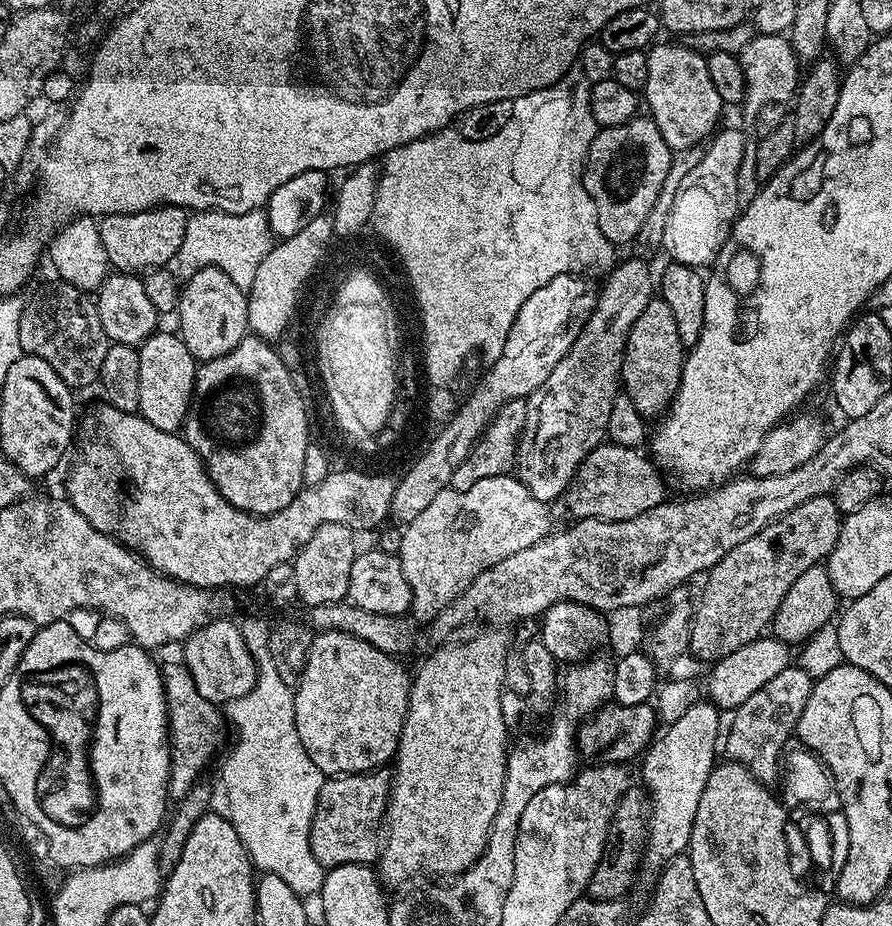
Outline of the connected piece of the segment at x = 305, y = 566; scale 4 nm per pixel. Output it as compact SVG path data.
M326 522L314 530L314 538L302 546L291 561L298 581L299 603L313 608L330 602L341 602L348 595L350 570L358 555L357 533L338 522Z

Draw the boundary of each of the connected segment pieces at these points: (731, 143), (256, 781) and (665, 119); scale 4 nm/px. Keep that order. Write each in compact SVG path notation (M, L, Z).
M721 127L707 141L701 151L698 166L682 178L678 186L678 194L674 194L674 202L670 206L670 214L664 231L663 251L668 251L668 260L677 264L685 264L691 268L703 269L711 265L719 254L720 248L732 229L732 221L736 219L742 208L740 200L740 167L744 164L744 136L736 128Z
M263 619L260 624L248 624L248 628L240 628L242 638L256 660L256 685L252 687L250 694L242 694L242 698L227 705L226 716L231 727L232 724L236 727L236 741L224 760L224 769L220 776L224 779L224 792L228 795L227 815L244 844L244 849L248 851L248 859L253 865L260 866L264 860L264 848L272 848L271 872L282 878L298 896L309 898L319 893L324 885L326 871L314 858L309 838L317 796L321 793L326 777L311 761L302 744L302 738L298 735L297 722L294 720L295 693L291 685L279 677L278 666L274 666L270 650L264 652L264 632L268 628L270 624L267 619Z
M684 42L660 43L647 49L648 70L642 100L646 108L648 104L650 119L658 126L666 146L679 154L703 145L717 131L720 111L725 111L726 105L718 98L718 90L710 79L705 53L696 52Z

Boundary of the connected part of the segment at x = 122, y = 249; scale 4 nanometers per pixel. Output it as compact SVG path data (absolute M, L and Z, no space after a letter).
M162 204L159 208L148 208L144 212L134 214L114 214L105 216L99 221L102 246L106 246L106 258L109 265L116 272L129 274L143 274L153 268L171 265L176 259L178 250L182 246L182 238L186 238L186 226L189 213L183 208L175 208L169 204Z

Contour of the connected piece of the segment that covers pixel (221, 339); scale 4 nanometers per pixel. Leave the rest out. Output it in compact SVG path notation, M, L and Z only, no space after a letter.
M203 268L183 281L180 289L179 316L178 335L183 340L186 350L190 350L190 354L198 362L222 358L222 354L230 354L230 350L234 350L234 346L238 346L238 342L242 342L242 338L249 335L248 298L245 289L234 286L234 282L230 282L230 278L226 278L226 274L222 274L222 270L217 268Z

